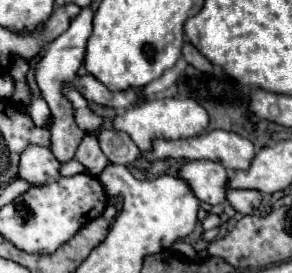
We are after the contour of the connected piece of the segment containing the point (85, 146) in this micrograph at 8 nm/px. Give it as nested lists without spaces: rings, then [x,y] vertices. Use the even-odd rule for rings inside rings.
[[[86,134],[84,136],[84,140],[80,142],[74,158],[78,162],[82,162],[88,168],[88,172],[94,174],[94,176],[108,166],[108,158],[102,154],[102,150],[96,142],[96,134]]]

